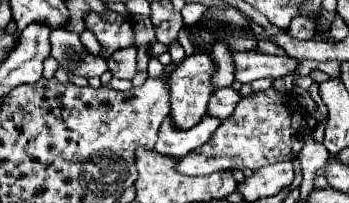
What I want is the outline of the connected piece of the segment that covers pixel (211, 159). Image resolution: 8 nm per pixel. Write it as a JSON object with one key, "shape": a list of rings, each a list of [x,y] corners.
{"shape":[[[273,87],[265,92],[253,92],[249,98],[241,98],[233,116],[223,120],[215,136],[203,144],[203,148],[177,158],[175,170],[179,174],[199,176],[231,168],[259,170],[277,160],[291,160],[291,138],[300,133],[300,124],[306,115],[291,94],[277,92]]]}

